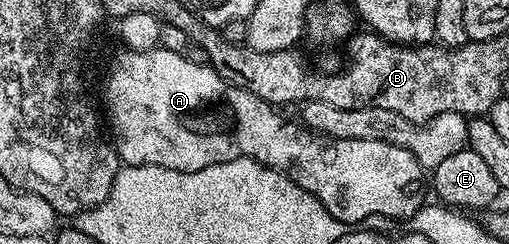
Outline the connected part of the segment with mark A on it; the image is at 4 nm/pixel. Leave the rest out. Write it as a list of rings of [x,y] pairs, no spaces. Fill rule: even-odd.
[[[159,47],[137,53],[120,51],[104,81],[104,109],[111,140],[124,165],[157,165],[193,173],[230,159],[253,157],[271,169],[287,171],[294,184],[310,191],[310,195],[318,198],[322,207],[326,207],[326,211],[346,227],[359,226],[367,222],[364,221],[367,217],[407,219],[416,214],[426,201],[426,173],[410,151],[385,141],[326,137],[301,127],[295,120],[283,121],[276,114],[279,112],[268,102],[258,99],[258,95],[231,84],[210,64],[190,63],[183,53]]]

